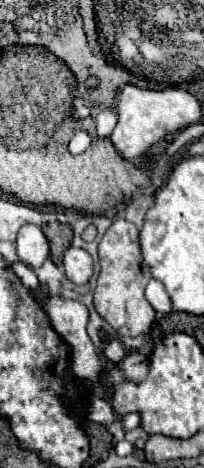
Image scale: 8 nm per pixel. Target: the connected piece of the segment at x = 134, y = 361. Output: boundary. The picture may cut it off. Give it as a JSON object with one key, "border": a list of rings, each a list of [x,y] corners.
{"border":[[[131,352],[123,358],[121,362],[121,368],[123,368],[123,374],[127,380],[143,380],[145,374],[147,374],[147,358],[139,352]]]}

